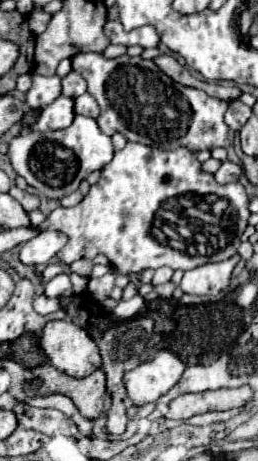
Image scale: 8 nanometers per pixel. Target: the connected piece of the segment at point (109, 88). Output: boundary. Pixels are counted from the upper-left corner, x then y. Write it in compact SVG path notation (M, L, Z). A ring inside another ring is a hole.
M78 53L72 57L72 69L88 81L88 93L98 101L100 115L96 123L104 135L122 133L128 141L142 145L158 149L188 147L190 151L214 147L228 149L234 141L234 131L224 123L228 103L200 89L178 85L164 75L154 61L128 55L106 59L102 53ZM138 87L156 89L142 91Z

